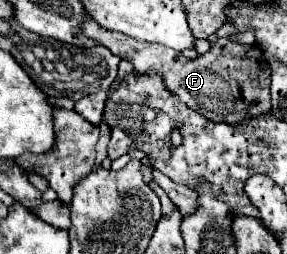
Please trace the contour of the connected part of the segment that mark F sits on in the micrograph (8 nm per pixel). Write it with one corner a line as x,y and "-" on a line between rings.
93,18
85,20
83,32
89,38
97,40
101,46
109,48
113,54
121,56
121,60
129,60
135,72
139,74
157,72
163,78
165,86
169,86
169,90
177,94
181,102
185,102
191,110
203,114
213,122
241,124
241,120
265,116
271,112
271,96
269,96
271,72
263,52
257,46
245,46
231,42
227,38
219,38
207,54
189,60
183,54
177,54
161,44
157,46
151,42
133,40
131,36
125,36
121,32
109,32
101,28

